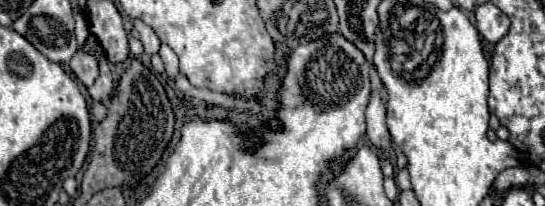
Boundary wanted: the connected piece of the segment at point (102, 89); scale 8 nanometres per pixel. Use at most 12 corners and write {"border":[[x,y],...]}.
{"border":[[106,57],[100,59],[100,75],[88,89],[94,101],[106,101],[114,83]]}

